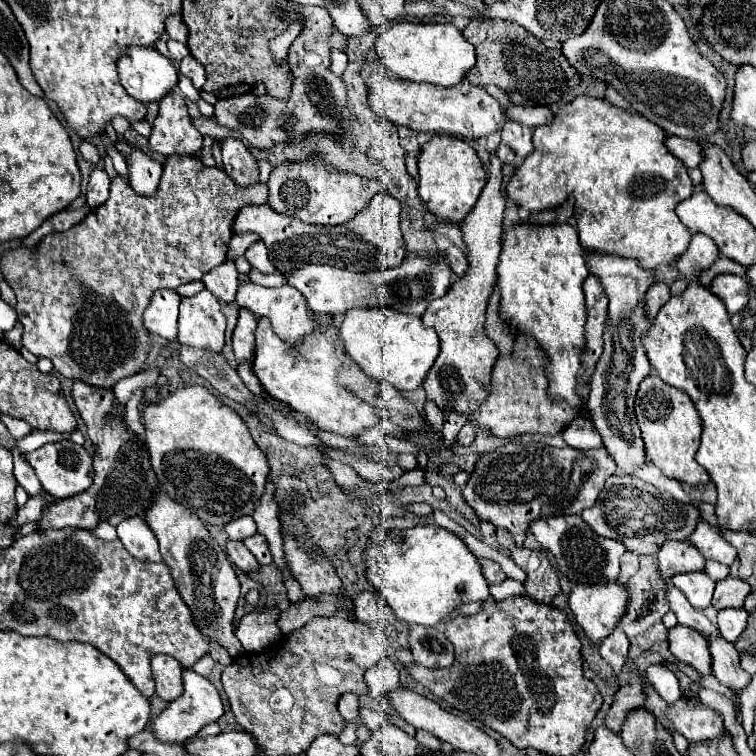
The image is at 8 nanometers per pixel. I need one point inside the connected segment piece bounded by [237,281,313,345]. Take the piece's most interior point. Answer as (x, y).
(285, 306)

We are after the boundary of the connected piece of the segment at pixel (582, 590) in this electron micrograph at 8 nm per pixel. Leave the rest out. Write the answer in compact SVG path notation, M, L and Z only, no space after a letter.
M621 583L575 587L569 595L569 609L585 639L599 645L625 613L627 595Z

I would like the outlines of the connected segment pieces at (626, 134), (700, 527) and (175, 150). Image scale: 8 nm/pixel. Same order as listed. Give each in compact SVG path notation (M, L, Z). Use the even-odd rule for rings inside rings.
M581 95L573 103L563 105L555 113L551 125L533 129L535 151L525 157L507 183L507 197L529 213L557 209L567 199L573 199L579 241L587 253L637 259L645 271L655 271L659 265L671 265L689 247L691 233L675 215L675 207L693 193L693 183L685 165L665 149L665 137L661 127L649 119L619 109L605 99Z
M701 521L697 523L693 535L689 537L689 541L695 543L695 547L701 551L701 555L709 561L717 561L723 565L733 565L733 561L737 559L737 551L735 547L731 547L715 527L711 527L709 523Z
M169 93L159 103L159 115L153 123L153 133L149 137L149 149L169 155L189 155L193 157L201 149L203 137L193 127L187 113L185 99L179 93Z

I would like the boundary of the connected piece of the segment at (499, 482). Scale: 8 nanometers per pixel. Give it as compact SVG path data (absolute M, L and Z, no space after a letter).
M507 443L479 457L463 487L463 499L477 513L479 521L489 521L495 529L509 531L515 545L521 547L533 519L545 519L545 515L579 515L583 509L593 507L605 479L615 471L617 465L605 449L583 453L543 443Z

